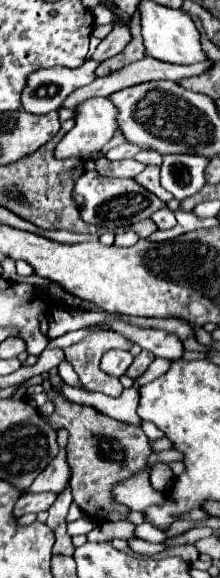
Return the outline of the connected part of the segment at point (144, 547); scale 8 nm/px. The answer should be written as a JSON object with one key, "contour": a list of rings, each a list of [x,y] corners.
{"contour":[[[139,538],[128,540],[128,543],[133,551],[149,556],[155,555],[167,549],[167,546],[162,543],[151,543]]]}

